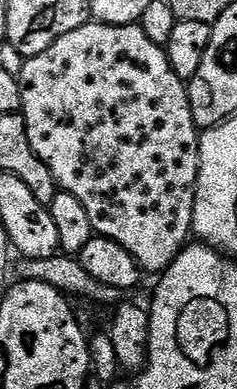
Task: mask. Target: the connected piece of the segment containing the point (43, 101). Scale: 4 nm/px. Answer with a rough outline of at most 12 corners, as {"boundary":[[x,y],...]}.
{"boundary":[[140,23],[24,61],[31,150],[142,273],[186,247],[201,137]]}

